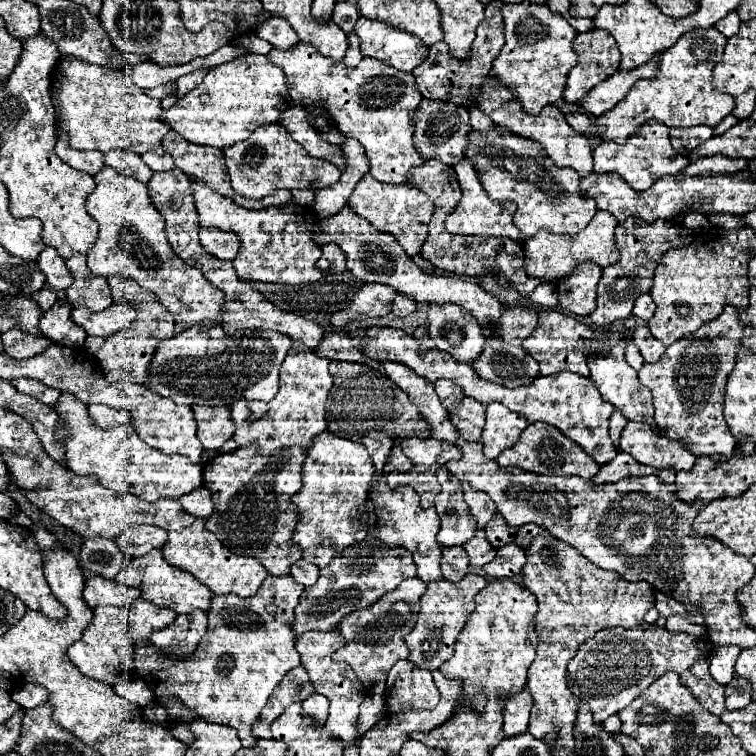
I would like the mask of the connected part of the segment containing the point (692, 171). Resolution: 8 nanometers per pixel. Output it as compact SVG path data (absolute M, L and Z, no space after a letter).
M704 156L696 162L690 162L686 170L682 170L684 176L712 176L712 174L734 174L748 166L748 160L732 160L726 156Z

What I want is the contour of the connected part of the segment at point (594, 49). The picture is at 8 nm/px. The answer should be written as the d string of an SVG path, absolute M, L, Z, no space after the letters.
M592 28L574 40L578 66L570 70L564 100L578 104L598 82L604 82L618 68L618 46L606 30Z

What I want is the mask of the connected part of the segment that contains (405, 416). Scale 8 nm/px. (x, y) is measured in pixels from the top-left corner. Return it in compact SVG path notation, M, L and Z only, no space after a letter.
M330 362L330 374L334 376L334 386L326 400L328 430L332 434L350 438L350 440L366 446L366 450L372 454L372 460L386 458L386 450L378 450L378 442L384 442L386 436L390 436L390 438L412 438L412 436L426 438L426 436L430 436L430 426L424 422L418 408L408 400L408 394L404 390L400 390L386 374L374 370L372 366L364 366L358 362Z

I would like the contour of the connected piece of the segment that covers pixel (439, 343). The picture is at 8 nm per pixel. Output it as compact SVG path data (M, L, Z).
M454 304L428 308L428 332L436 348L448 352L454 360L472 364L480 354L486 338L480 324L468 312Z

